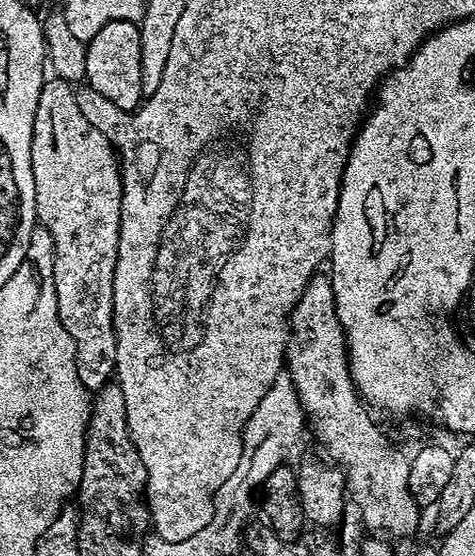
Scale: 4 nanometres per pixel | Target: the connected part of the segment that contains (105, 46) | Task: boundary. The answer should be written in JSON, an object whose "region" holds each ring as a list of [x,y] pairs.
{"region":[[[111,21],[101,26],[87,47],[86,83],[101,98],[113,102],[122,112],[131,112],[144,99],[141,90],[141,38],[138,23],[133,21]]]}

